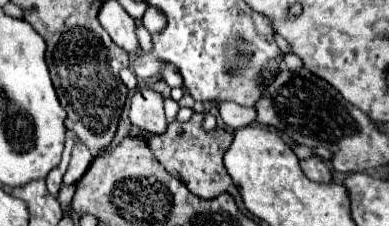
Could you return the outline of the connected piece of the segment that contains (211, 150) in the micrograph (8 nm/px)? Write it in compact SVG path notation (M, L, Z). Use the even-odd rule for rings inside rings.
M194 113L190 117L190 121L186 121L186 123L174 121L168 125L166 133L152 135L148 145L152 147L152 151L156 151L154 155L162 163L162 167L168 169L170 175L180 177L194 195L198 195L202 199L214 199L220 193L232 193L236 199L236 205L242 207L244 205L242 197L224 167L224 154L228 151L234 137L232 137L232 133L228 133L220 127L216 127L214 131L204 131L202 121L204 121L204 113Z

